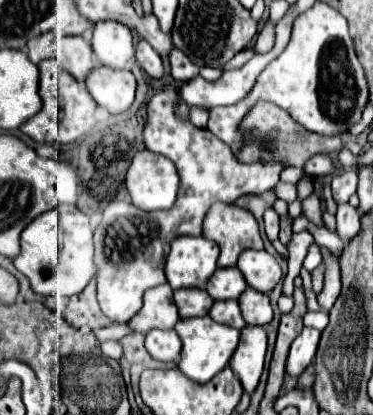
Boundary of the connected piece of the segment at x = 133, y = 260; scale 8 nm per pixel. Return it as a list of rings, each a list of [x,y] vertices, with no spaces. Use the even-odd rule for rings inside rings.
[[[160,91],[148,101],[148,123],[144,129],[146,149],[174,161],[180,173],[180,195],[170,211],[146,213],[132,203],[112,201],[104,209],[104,219],[94,233],[96,265],[98,265],[98,303],[106,317],[116,323],[130,321],[142,307],[146,289],[166,283],[164,261],[172,239],[178,235],[200,235],[202,219],[216,201],[234,203],[242,195],[258,195],[274,189],[280,165],[240,163],[232,149],[216,139],[208,129],[198,129],[192,123],[180,123],[172,115],[176,91]]]

